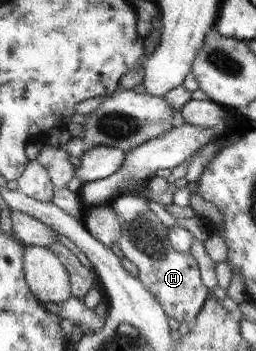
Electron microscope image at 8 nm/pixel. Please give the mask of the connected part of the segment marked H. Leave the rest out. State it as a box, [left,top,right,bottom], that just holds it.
[111,194,212,324]

